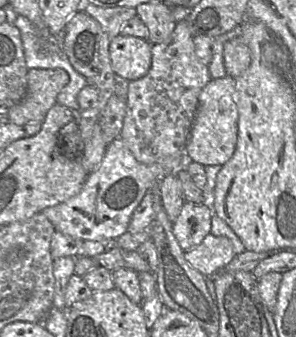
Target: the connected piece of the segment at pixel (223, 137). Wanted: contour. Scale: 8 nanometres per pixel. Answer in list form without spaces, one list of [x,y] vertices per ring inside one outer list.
[[[233,77],[211,79],[198,97],[196,114],[185,145],[188,161],[203,166],[226,163],[233,155],[237,143],[238,110],[234,100],[236,81]]]

